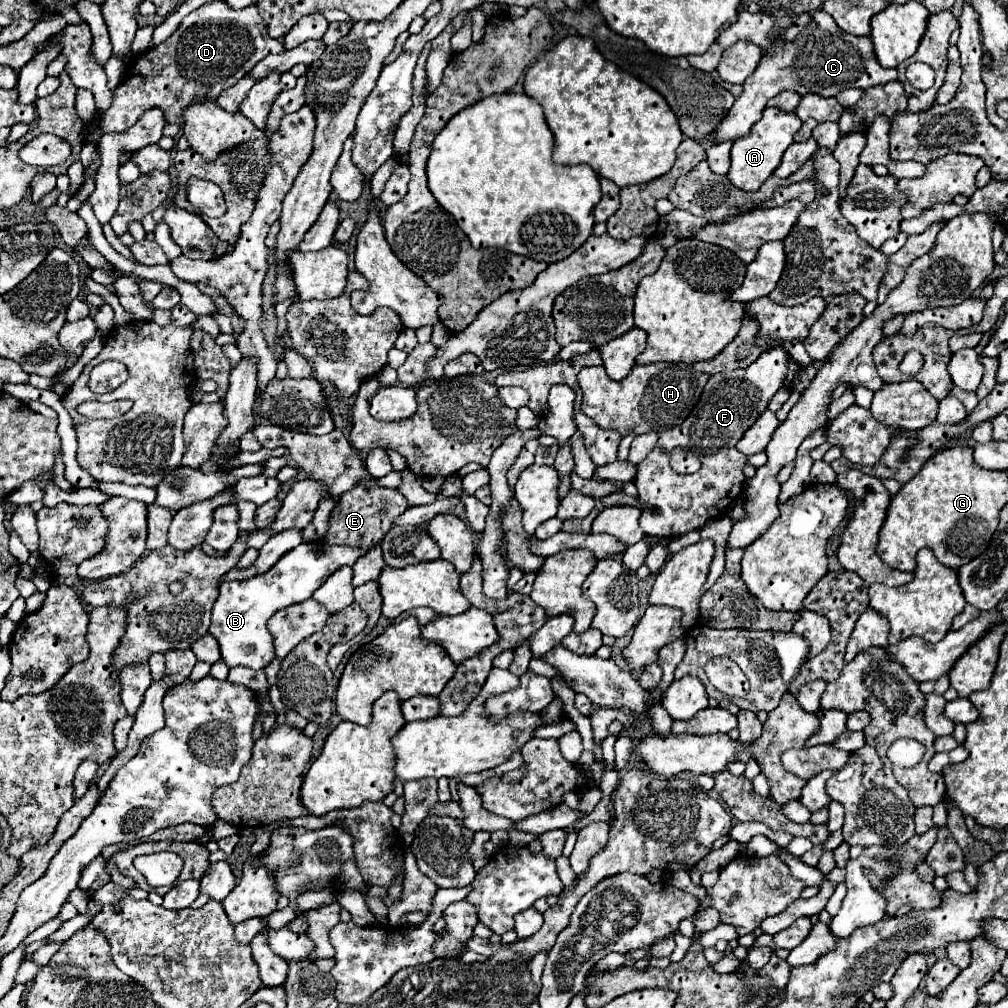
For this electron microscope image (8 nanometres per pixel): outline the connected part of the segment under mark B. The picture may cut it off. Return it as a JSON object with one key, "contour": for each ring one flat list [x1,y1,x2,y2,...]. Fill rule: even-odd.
{"contour":[[321,541,301,543,295,551,289,551,275,563,267,573,257,575,245,581,227,581,219,587,219,597,213,605,213,617,209,633,219,641,223,651,223,661,227,667,249,667,249,669,263,669,273,657,273,637,267,631,267,619,287,605,305,601,313,595,325,579,335,573,339,567,353,565,367,549,347,547,347,545,327,545]]}

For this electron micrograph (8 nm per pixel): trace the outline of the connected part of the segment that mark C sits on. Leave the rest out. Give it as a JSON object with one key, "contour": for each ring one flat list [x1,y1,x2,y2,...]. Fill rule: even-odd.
{"contour":[[817,11,813,13,813,21,809,23,809,27,805,27,795,41,785,43,781,51,777,49,759,61,755,75,749,75,749,79,745,79,743,93,733,103,731,111,723,117,723,123,719,123,719,127,713,131,711,141,723,143,745,137,749,133,749,127,753,127,757,119,761,119,767,101,779,95,781,91,795,91,799,95,817,93,823,97,835,97,839,91,849,87,867,89,889,81,897,81,897,69,879,67,869,37,857,37,839,31,831,15,827,15,825,11]]}

